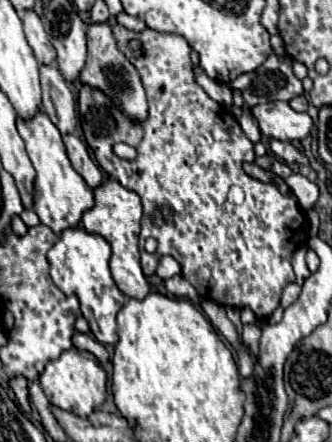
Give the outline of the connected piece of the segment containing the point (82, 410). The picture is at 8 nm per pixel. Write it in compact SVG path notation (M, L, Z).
M70 347L58 359L50 361L40 375L40 385L48 401L78 417L88 417L92 411L96 411L104 403L107 396L107 382L107 374L102 369L100 361L92 353L80 351L76 347Z

